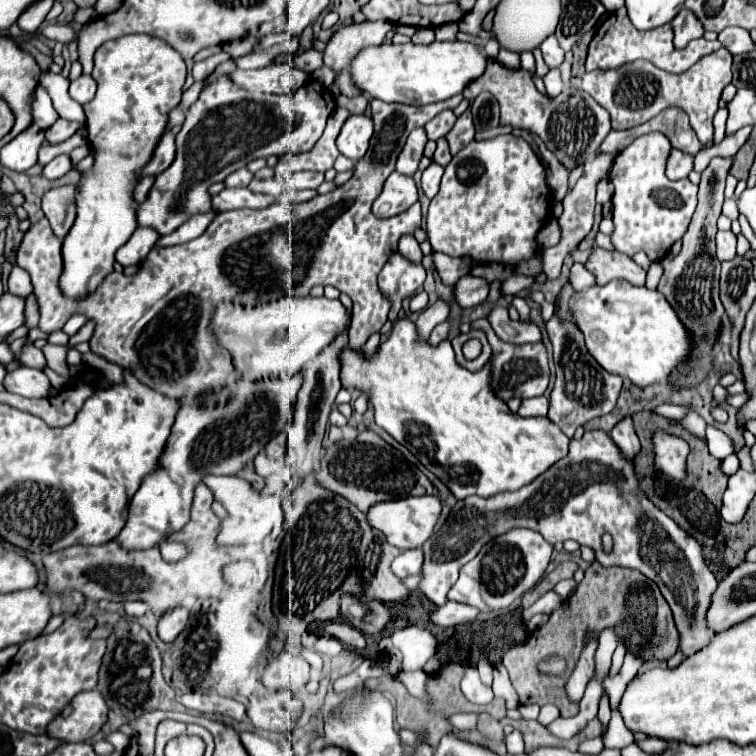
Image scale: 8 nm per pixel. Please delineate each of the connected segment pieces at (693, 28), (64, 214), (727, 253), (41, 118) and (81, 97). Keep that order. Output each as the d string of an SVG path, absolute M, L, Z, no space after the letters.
M681 9L679 15L671 21L675 31L675 47L685 47L689 41L703 37L705 29L701 27L701 21L693 15L689 9Z
M69 183L57 189L51 189L43 195L43 213L51 223L51 229L59 239L67 235L75 221L77 213L77 195L79 195L79 185Z
M719 231L717 233L717 259L719 261L733 259L737 255L735 245L737 245L737 235L733 231Z
M39 85L33 93L33 101L31 101L31 114L33 118L33 124L39 125L43 131L49 129L55 119L59 117L57 111L53 109L53 103L49 99L49 95L45 93L45 89Z
M81 75L79 79L75 79L75 81L69 85L69 95L71 95L71 99L75 99L75 101L81 103L81 105L89 103L89 101L93 99L95 91L97 91L97 83L95 83L91 77L87 77L87 75Z

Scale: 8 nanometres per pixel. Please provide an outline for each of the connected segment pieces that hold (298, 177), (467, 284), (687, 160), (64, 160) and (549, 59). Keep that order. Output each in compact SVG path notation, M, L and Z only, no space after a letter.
M315 171L293 173L285 179L285 185L289 189L317 189L321 183L323 183L323 173L315 173Z
M465 275L455 285L455 297L461 307L475 307L489 295L489 283L483 277Z
M673 149L667 161L667 177L669 179L685 179L693 171L693 155Z
M59 155L59 157L55 157L49 165L45 165L43 167L43 175L47 177L47 179L59 179L59 177L63 177L67 171L71 171L71 159L69 159L69 155Z
M555 35L547 37L547 39L541 43L539 49L543 51L543 59L545 59L545 63L547 63L551 69L557 69L557 67L565 61L565 51L559 47Z

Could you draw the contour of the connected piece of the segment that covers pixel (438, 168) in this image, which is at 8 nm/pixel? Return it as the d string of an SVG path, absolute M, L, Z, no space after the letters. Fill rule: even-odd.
M431 163L425 171L423 171L423 179L421 179L421 189L425 191L427 197L435 197L435 193L439 191L439 181L441 181L441 175L443 175L443 165L439 163Z

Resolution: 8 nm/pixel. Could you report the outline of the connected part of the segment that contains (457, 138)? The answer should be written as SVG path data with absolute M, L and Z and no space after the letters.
M470 108L459 116L455 127L447 133L447 141L451 147L451 153L457 155L465 145L469 145L475 138L475 126Z

